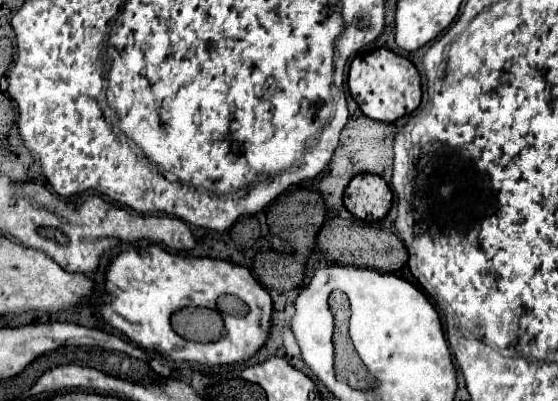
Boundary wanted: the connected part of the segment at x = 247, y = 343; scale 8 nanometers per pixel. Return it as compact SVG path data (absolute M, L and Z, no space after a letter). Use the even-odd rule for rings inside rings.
M135 245L111 261L107 269L107 293L103 295L99 311L111 327L125 333L145 351L155 351L167 360L221 367L247 361L267 343L273 301L247 267L209 257L173 255L157 245ZM221 295L235 295L249 305L249 313L245 317L222 314L227 329L223 339L211 345L201 345L185 341L173 331L171 315L175 311L183 307L216 309L217 297Z

